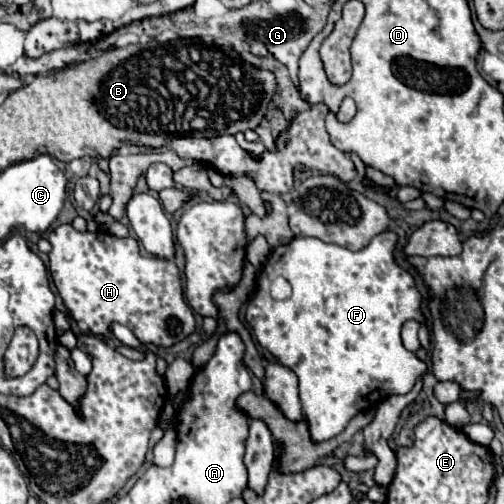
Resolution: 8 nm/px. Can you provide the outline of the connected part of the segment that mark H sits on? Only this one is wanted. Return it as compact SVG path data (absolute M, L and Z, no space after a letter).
M72 225L56 227L48 235L48 241L52 243L50 265L48 265L50 275L54 275L54 285L62 297L70 317L78 323L82 333L108 337L108 327L110 327L110 323L116 321L116 323L130 327L134 331L134 335L144 345L170 347L174 343L186 339L194 331L196 319L194 319L190 305L184 301L180 273L172 261L164 261L158 257L142 257L138 253L138 243L132 237L118 239L104 231L78 233L72 229Z

